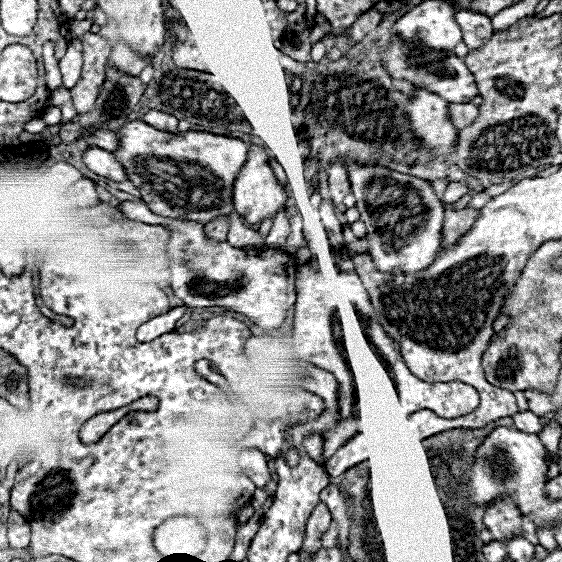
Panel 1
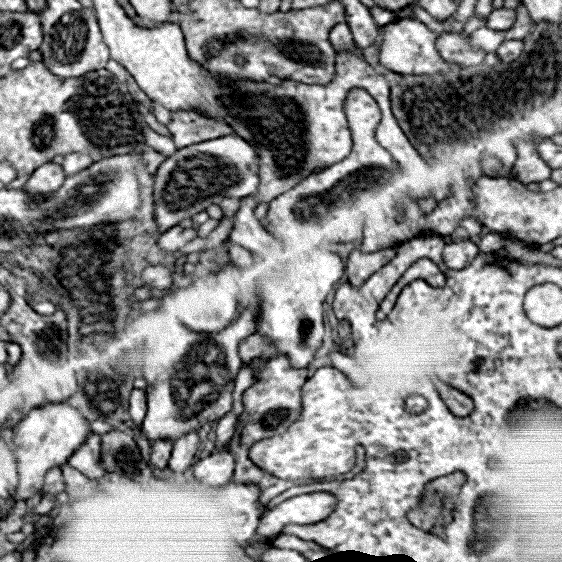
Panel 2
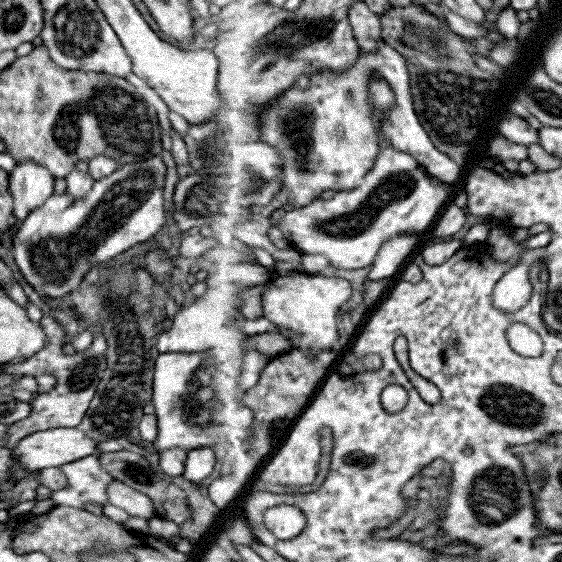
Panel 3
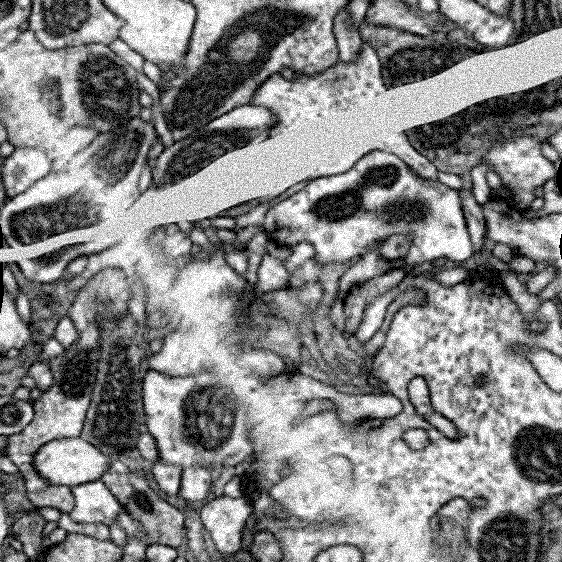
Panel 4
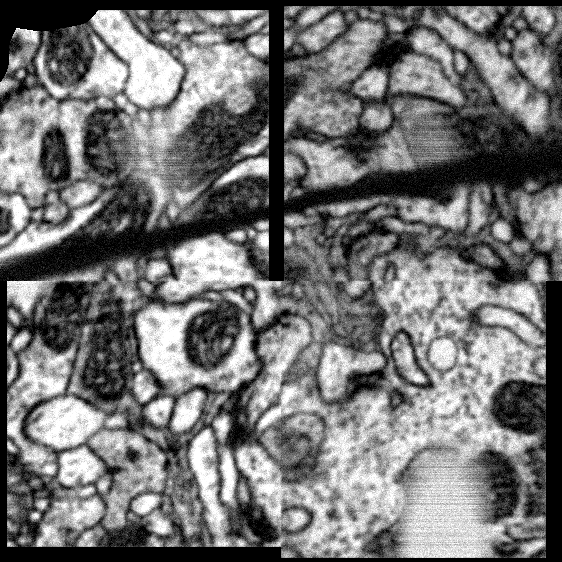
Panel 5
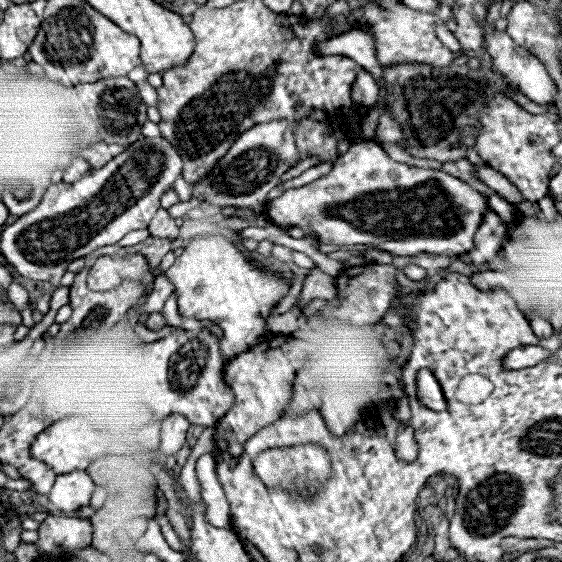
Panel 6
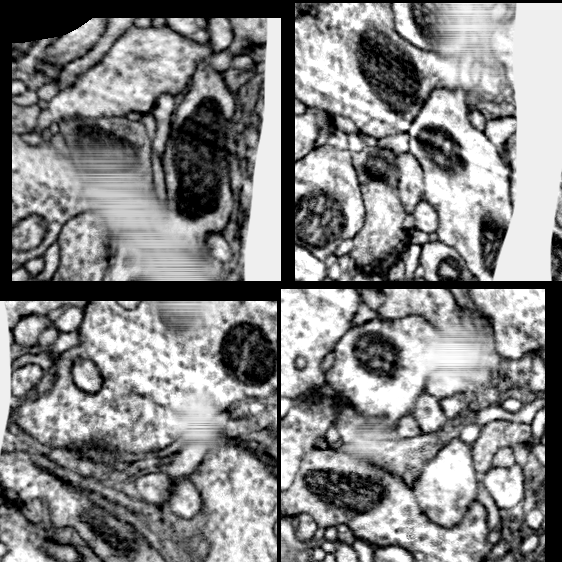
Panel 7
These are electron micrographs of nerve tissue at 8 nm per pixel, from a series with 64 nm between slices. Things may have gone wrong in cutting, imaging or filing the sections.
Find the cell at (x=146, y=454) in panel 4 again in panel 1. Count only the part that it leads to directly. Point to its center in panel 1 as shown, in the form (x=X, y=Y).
(x=163, y=121)

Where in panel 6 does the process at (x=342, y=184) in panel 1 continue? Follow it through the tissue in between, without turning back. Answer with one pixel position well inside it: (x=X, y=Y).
(x=190, y=230)

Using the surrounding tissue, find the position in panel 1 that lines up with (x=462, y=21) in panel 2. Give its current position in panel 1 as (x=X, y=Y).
(x=529, y=512)

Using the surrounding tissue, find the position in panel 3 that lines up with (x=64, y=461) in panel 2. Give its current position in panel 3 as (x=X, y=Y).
(x=51, y=465)

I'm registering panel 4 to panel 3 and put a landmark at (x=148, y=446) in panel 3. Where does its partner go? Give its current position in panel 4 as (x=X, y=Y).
(x=144, y=467)

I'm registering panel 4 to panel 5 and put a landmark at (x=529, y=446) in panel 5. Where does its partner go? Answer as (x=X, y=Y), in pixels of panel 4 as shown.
(x=553, y=502)

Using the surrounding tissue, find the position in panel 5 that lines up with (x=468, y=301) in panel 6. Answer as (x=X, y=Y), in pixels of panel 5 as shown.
(x=451, y=273)

